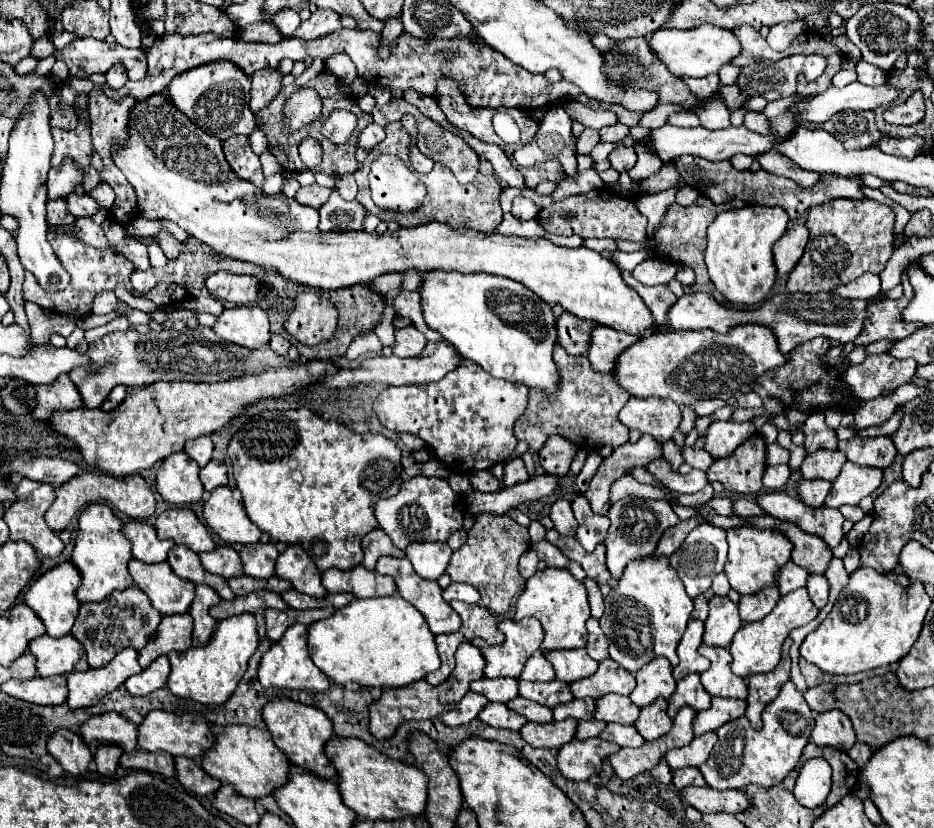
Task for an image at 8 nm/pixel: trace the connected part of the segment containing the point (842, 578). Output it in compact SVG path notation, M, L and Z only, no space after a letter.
M833 556L833 560L831 560L831 564L829 564L829 568L827 568L825 576L827 576L829 584L831 584L829 602L831 602L831 604L835 604L837 594L843 590L843 586L845 586L845 584L847 584L847 580L849 580L849 574L847 574L847 572L845 572L845 568L843 568L843 560Z

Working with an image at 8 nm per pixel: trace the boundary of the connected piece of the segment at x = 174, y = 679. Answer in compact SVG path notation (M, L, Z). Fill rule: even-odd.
M239 614L219 622L213 640L203 648L189 648L185 652L171 652L171 674L167 686L173 696L189 698L199 704L225 704L243 678L249 658L259 646L257 624L251 614Z

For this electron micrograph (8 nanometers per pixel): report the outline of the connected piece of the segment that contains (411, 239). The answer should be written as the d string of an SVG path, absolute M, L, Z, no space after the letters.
M165 94L151 96L143 102L137 102L131 110L131 122L129 122L129 140L121 148L113 148L113 160L125 174L125 178L133 184L137 198L139 198L139 210L141 216L147 220L159 220L169 218L177 222L183 230L187 230L193 238L201 240L209 248L215 248L217 254L251 262L267 270L279 272L283 278L307 286L315 286L321 290L337 290L345 286L355 284L369 284L375 276L387 274L387 272L407 272L407 270L457 270L461 274L471 272L485 272L485 274L497 274L511 280L521 282L529 290L533 290L541 300L545 300L551 306L561 306L563 310L593 320L605 326L611 326L621 332L641 334L645 330L657 332L651 312L641 300L641 296L629 288L619 268L603 258L599 252L589 248L563 248L555 246L547 238L519 238L519 236L503 236L503 234L483 234L475 230L451 230L447 224L431 222L421 224L415 228L399 228L395 232L319 232L319 212L315 208L307 208L293 198L287 198L283 194L269 196L255 188L249 180L239 180L235 172L231 172L231 166L227 166L221 142L215 136L205 134L201 128L197 128L187 116L183 116L179 110L173 108L171 100Z

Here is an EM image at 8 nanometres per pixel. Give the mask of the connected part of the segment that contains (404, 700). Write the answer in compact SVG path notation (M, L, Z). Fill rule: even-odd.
M463 642L457 648L455 654L457 666L453 670L453 674L439 686L423 686L423 680L403 686L403 688L389 688L383 690L381 700L377 700L371 708L369 708L369 718L371 718L371 734L377 740L387 740L393 738L393 734L397 732L397 728L407 722L407 720L427 720L427 718L437 718L439 714L455 708L455 704L459 704L459 700L469 692L469 684L473 680L483 678L483 668L485 668L485 656L481 654L481 650L477 646L473 646L471 642Z

